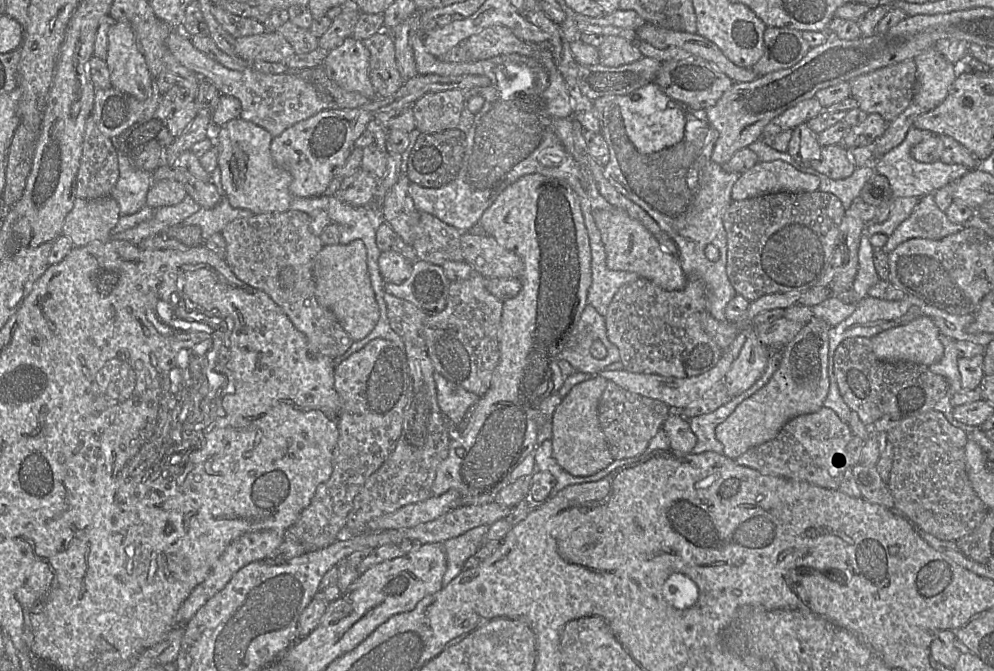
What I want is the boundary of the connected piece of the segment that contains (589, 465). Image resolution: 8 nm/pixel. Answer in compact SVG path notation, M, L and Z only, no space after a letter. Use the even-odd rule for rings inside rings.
M592 375L572 387L553 413L552 456L559 466L572 476L590 476L613 461L598 420L598 404L606 385L606 379Z

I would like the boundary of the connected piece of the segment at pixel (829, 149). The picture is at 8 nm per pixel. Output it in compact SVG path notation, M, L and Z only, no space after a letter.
M842 144L822 147L820 158L810 161L810 166L833 180L848 178L856 169L848 149Z

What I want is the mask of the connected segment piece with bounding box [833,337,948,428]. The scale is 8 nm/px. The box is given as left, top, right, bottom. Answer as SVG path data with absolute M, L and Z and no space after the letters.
M866 337L848 338L837 346L833 372L844 402L869 428L884 415L897 415L902 419L932 410L948 391L947 380L931 372L928 366L909 361L879 360L873 352L871 338Z

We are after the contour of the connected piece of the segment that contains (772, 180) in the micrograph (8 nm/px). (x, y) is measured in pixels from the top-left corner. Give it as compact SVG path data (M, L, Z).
M782 161L757 162L741 173L731 190L733 201L776 192L812 192L819 188L816 175L801 172Z

